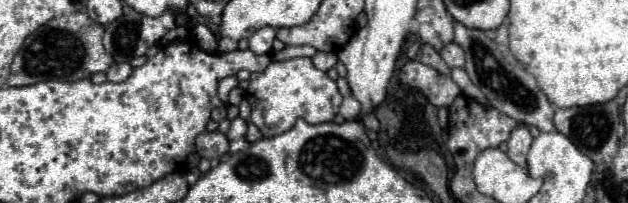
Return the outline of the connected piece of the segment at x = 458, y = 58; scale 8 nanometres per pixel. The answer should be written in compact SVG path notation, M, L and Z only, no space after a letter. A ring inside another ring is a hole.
M450 42L440 50L440 56L448 64L448 68L464 68L464 50L458 44Z

